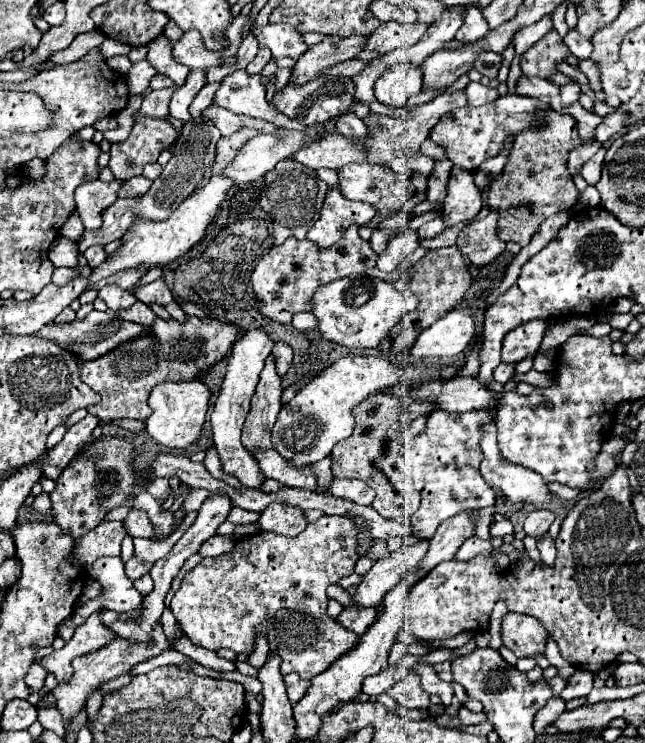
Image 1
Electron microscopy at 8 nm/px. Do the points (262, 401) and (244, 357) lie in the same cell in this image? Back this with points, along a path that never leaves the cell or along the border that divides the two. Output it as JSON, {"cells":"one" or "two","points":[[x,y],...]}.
{"cells":"two","points":[[250,452],[243,446],[242,429],[247,414],[250,412],[250,403],[255,395],[265,360],[272,353]]}

